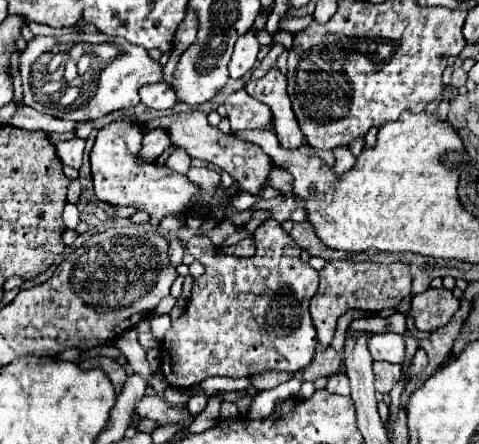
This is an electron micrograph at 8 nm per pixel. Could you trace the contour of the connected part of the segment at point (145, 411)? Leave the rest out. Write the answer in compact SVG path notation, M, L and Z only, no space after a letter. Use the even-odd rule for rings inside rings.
M145 395L145 399L137 401L137 407L135 407L137 415L141 417L147 417L147 419L153 419L161 425L171 425L171 423L177 423L181 425L185 419L187 419L187 409L181 407L181 409L173 409L165 399L161 399L159 395Z

